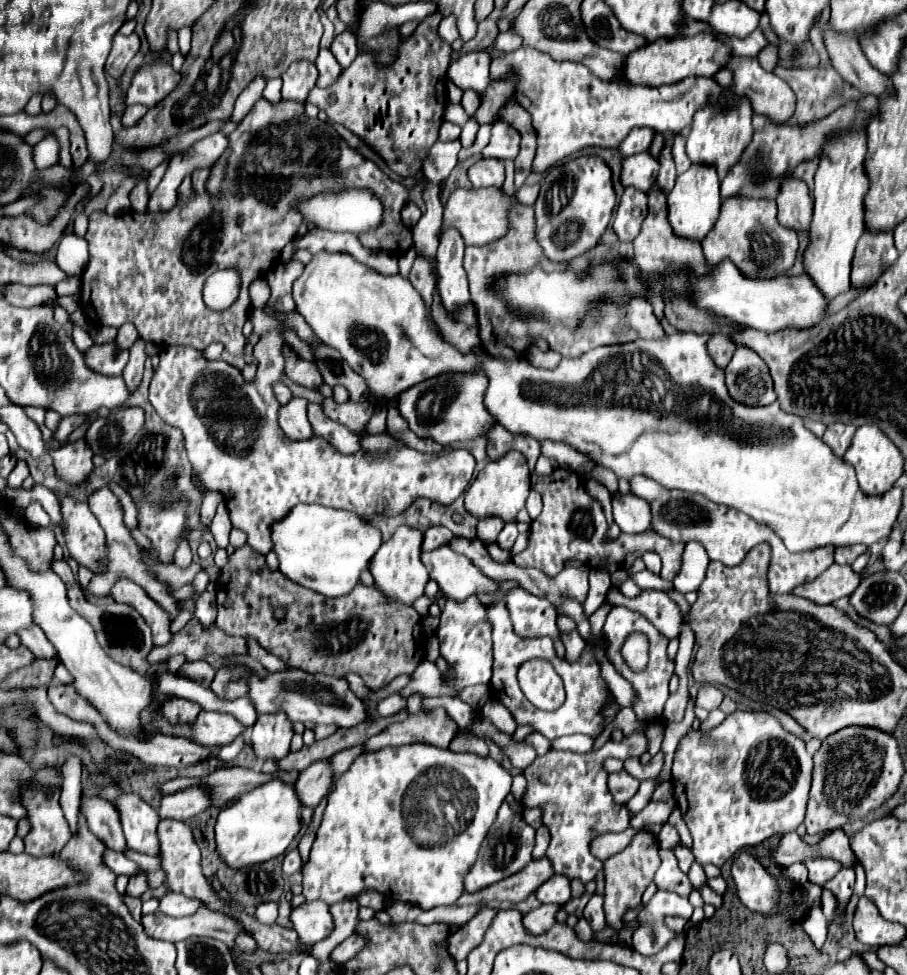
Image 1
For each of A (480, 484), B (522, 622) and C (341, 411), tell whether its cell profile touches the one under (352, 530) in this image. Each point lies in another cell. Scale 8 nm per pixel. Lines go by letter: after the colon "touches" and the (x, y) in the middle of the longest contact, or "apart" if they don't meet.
A: apart
B: apart
C: apart

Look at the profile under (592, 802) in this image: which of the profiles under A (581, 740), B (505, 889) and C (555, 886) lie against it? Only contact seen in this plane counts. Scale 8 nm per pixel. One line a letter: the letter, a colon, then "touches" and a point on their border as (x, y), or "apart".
A: touches (572, 750)
B: touches (551, 863)
C: touches (563, 874)

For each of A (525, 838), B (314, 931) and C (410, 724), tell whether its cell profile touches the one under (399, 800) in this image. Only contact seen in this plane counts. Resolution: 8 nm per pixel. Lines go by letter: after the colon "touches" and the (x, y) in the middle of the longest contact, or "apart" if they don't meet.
A: touches (480, 847)
B: touches (318, 900)
C: touches (404, 745)

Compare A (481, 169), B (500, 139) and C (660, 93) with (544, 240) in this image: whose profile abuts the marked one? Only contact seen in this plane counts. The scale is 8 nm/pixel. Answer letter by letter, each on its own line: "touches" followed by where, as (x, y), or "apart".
A: apart
B: apart
C: touches (562, 159)

